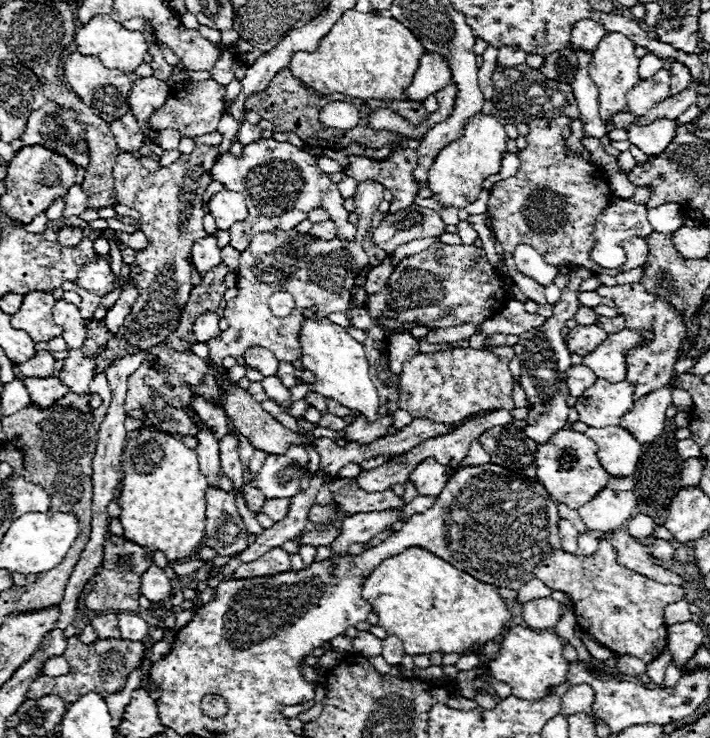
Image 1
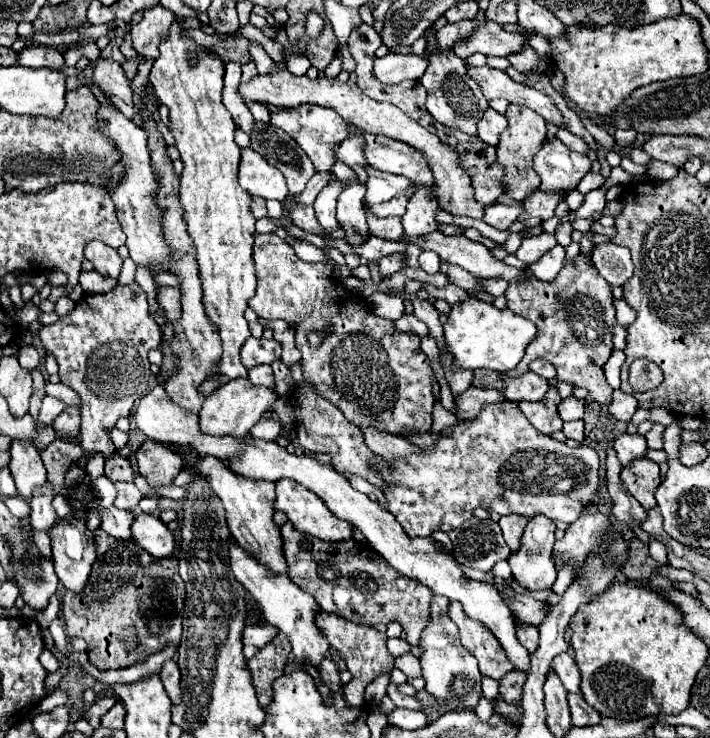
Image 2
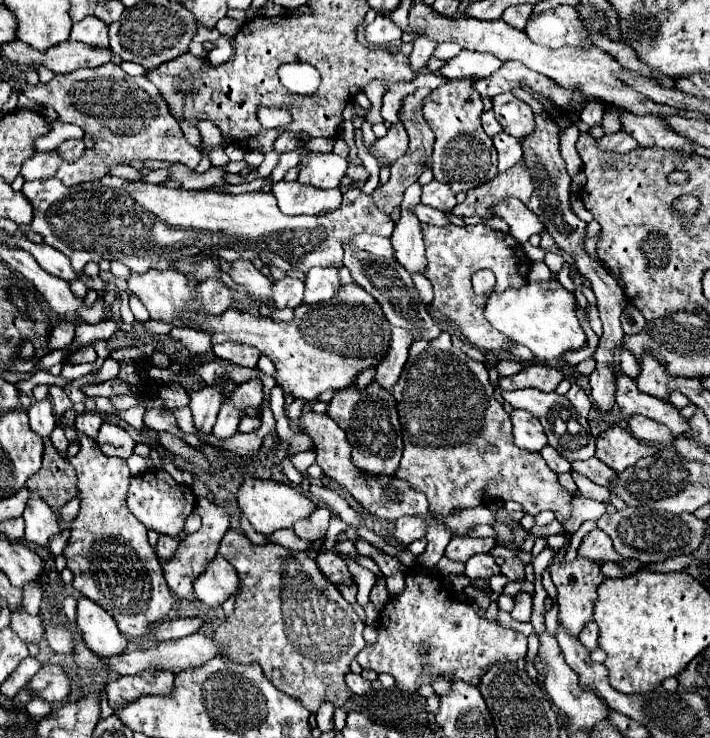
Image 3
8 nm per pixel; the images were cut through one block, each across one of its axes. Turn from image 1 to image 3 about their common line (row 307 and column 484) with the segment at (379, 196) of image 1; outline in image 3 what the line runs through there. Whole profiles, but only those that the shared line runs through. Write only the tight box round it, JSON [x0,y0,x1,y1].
[422,224,530,354]

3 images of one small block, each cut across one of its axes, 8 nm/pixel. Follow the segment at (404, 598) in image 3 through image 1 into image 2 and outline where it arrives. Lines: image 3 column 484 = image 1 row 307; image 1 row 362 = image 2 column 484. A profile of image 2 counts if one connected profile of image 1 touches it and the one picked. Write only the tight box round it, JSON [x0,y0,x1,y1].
[448,602,514,680]

